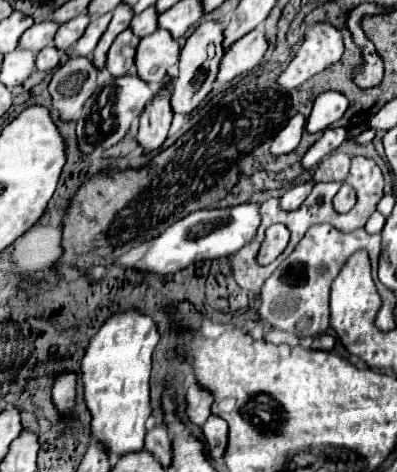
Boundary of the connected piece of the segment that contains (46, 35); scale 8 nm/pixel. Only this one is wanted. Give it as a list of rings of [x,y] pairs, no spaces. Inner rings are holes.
[[[43,21],[43,23],[35,23],[33,27],[29,27],[21,39],[19,39],[19,49],[27,49],[27,51],[41,51],[43,47],[51,45],[53,43],[53,37],[55,37],[55,31],[57,31],[57,23],[51,23],[51,21]]]

